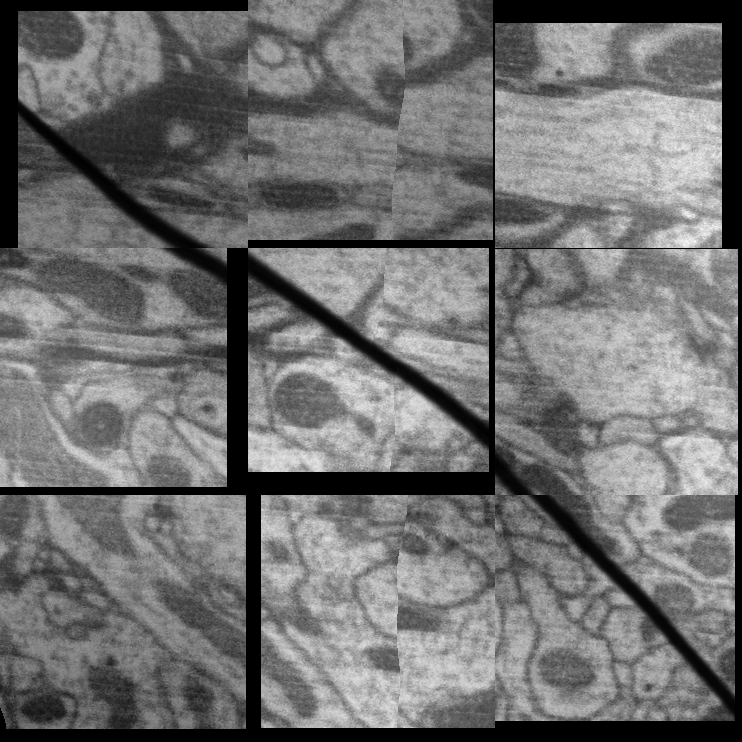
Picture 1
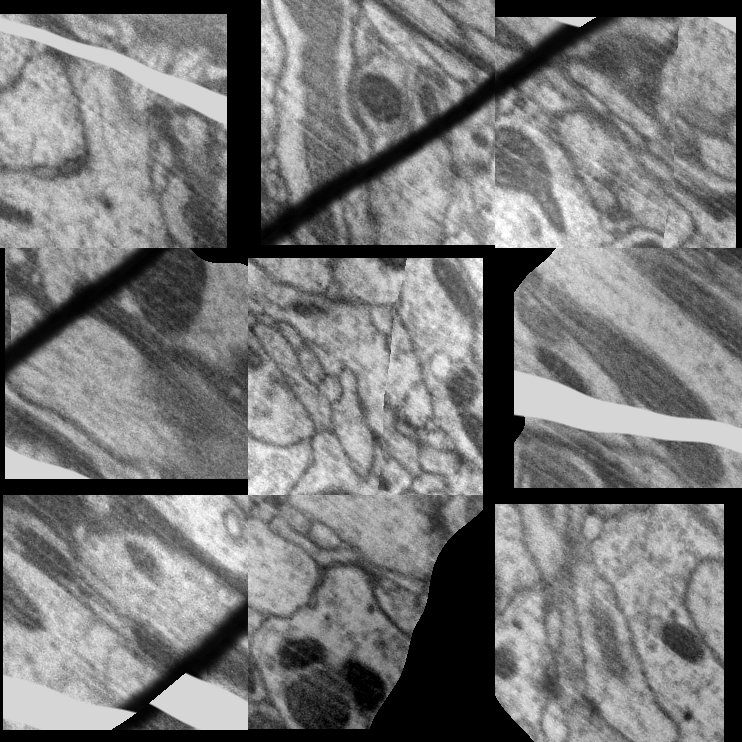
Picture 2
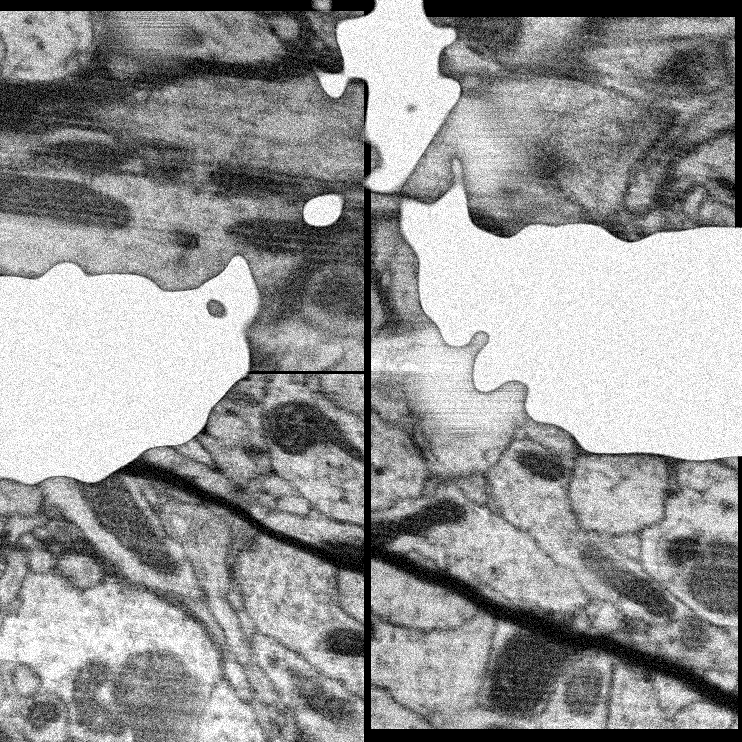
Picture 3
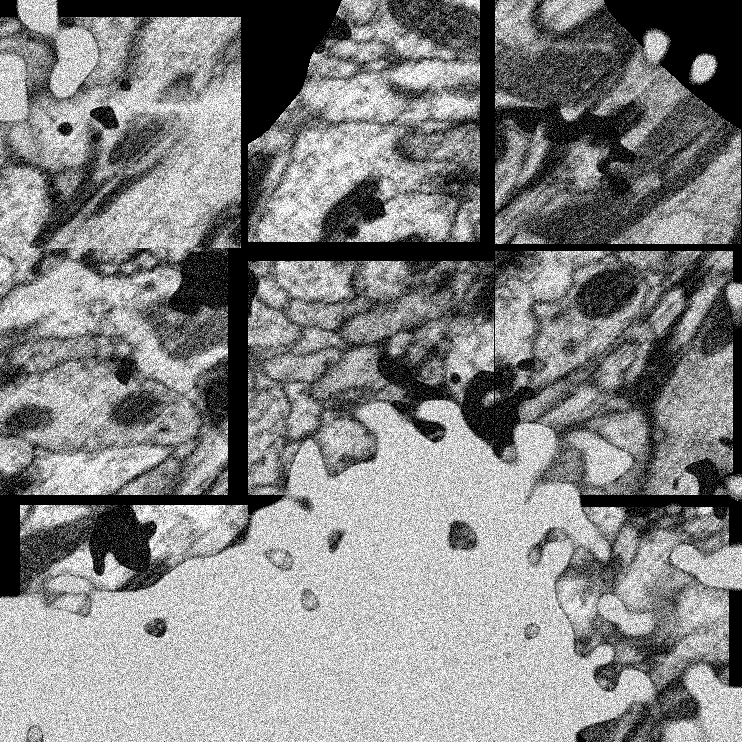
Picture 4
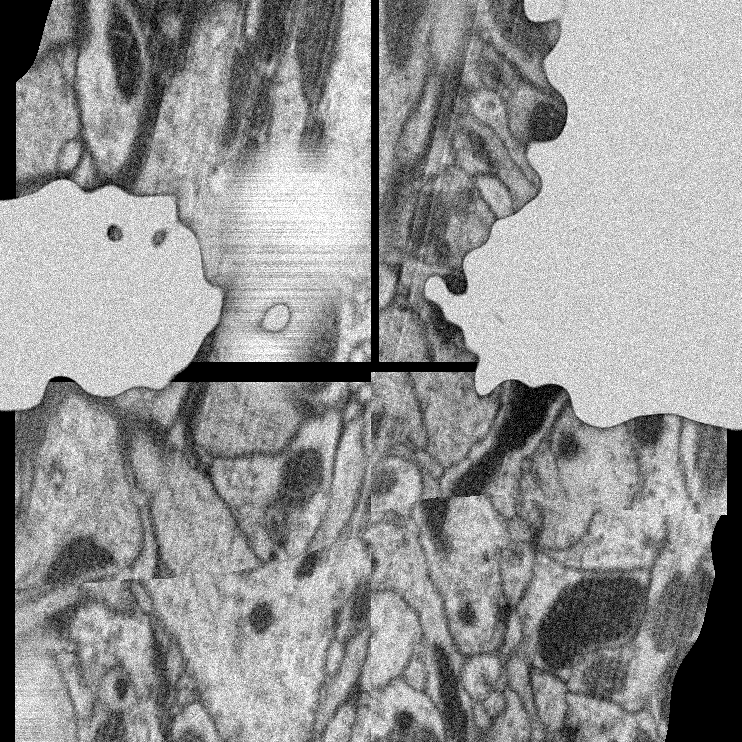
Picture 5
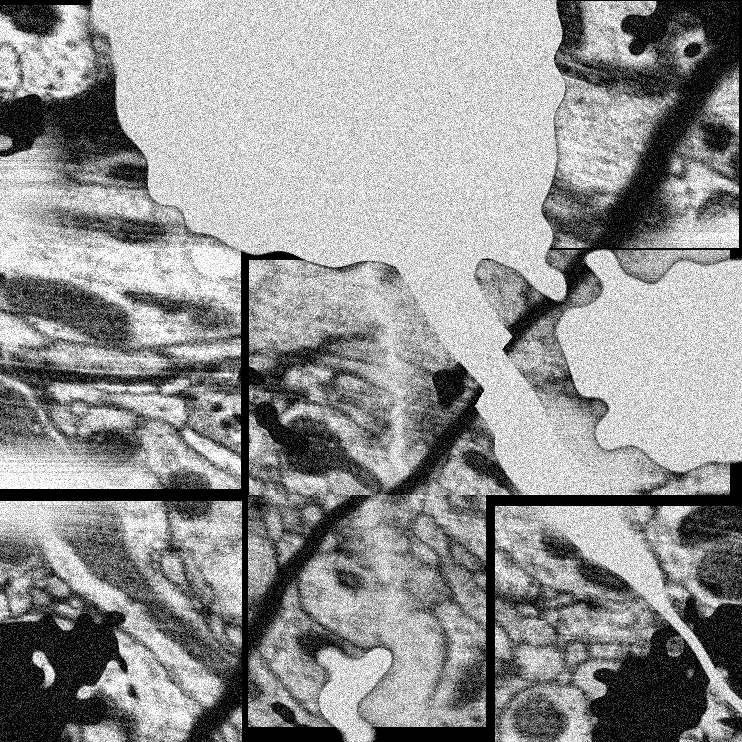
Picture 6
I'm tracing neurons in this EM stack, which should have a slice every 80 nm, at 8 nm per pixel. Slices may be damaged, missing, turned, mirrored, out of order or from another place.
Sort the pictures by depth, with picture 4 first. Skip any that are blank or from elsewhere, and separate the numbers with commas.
4, 1, 6, 2, 3, 5

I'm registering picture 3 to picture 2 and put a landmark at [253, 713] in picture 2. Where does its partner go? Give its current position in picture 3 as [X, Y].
[672, 626]

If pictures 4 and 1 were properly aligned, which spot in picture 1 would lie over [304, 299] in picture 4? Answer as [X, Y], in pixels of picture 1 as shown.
[498, 610]

